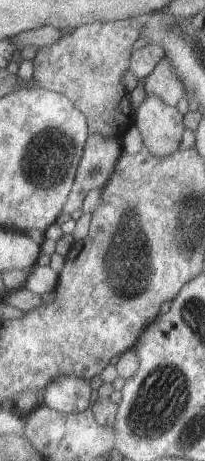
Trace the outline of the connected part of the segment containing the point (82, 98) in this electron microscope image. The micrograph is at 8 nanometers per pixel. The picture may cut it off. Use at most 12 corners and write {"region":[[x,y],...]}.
{"region":[[140,18],[84,24],[34,59],[89,134],[134,122],[121,78]]}

